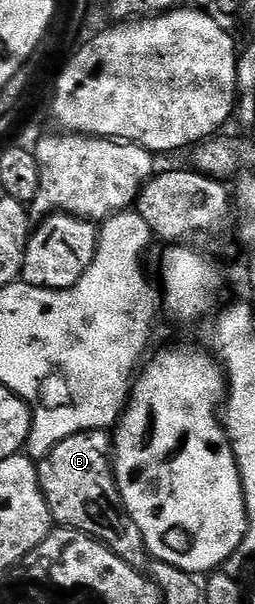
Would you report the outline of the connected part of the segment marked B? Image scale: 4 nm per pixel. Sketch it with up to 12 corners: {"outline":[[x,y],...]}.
{"outline":[[84,430],[37,462],[58,527],[144,571],[113,477],[113,436]]}

